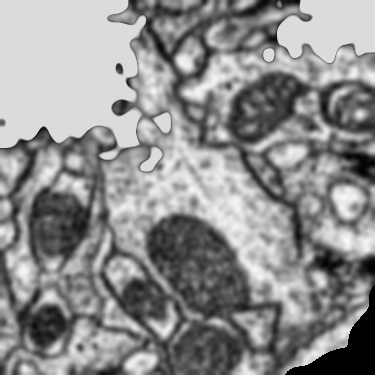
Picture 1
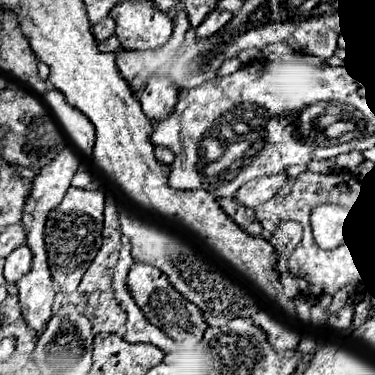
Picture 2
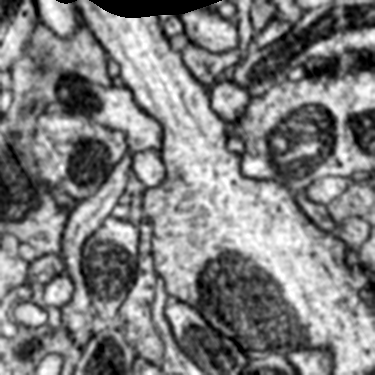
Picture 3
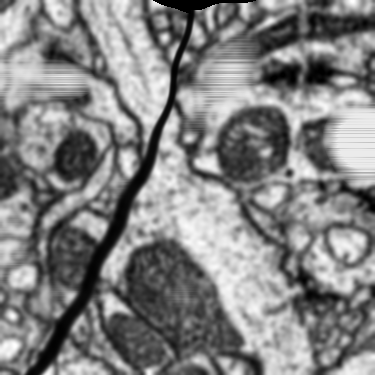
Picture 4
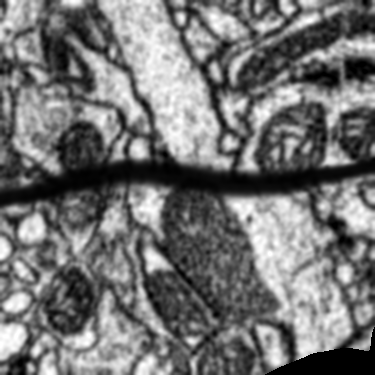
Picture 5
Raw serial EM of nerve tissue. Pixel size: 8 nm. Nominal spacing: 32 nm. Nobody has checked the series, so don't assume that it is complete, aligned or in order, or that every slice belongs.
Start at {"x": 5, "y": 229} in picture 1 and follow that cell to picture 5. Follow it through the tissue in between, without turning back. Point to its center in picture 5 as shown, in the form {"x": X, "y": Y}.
{"x": 34, "y": 231}

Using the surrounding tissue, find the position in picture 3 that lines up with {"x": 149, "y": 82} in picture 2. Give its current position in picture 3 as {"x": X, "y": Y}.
{"x": 217, "y": 83}

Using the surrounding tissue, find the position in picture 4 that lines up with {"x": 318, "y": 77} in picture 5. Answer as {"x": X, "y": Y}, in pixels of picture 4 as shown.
{"x": 278, "y": 79}

